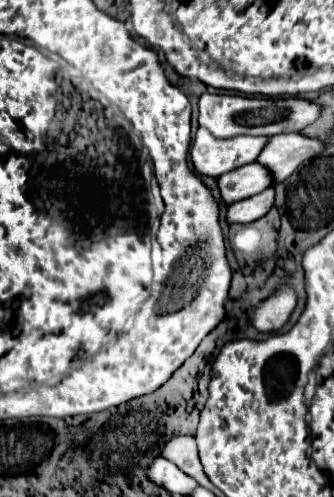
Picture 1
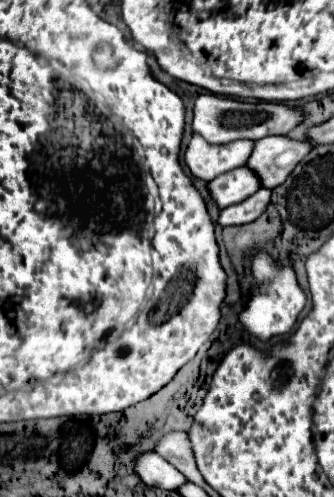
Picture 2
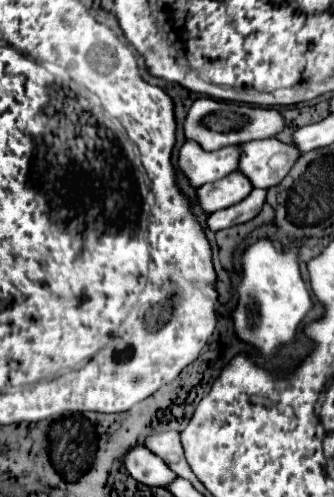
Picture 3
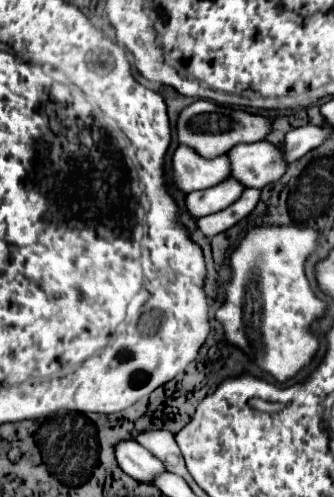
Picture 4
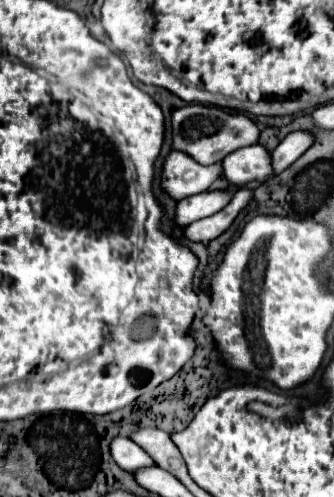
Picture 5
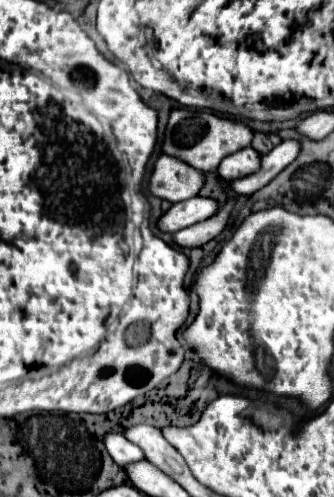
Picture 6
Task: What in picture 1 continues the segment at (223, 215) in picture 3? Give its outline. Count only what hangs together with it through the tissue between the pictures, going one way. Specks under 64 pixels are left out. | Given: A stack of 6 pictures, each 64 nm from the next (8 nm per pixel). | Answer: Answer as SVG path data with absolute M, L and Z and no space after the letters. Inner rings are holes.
M268 188L256 196L234 202L228 206L226 222L228 224L248 224L262 218L274 206L274 188Z

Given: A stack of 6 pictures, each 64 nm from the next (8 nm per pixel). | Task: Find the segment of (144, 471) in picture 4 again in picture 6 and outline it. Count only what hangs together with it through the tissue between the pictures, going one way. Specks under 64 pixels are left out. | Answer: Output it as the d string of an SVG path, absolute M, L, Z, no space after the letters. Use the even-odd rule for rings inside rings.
M110 432L108 436L104 436L104 446L108 448L108 454L116 460L116 464L126 466L130 462L138 462L144 460L142 450L136 444L130 444L122 434L118 432Z

